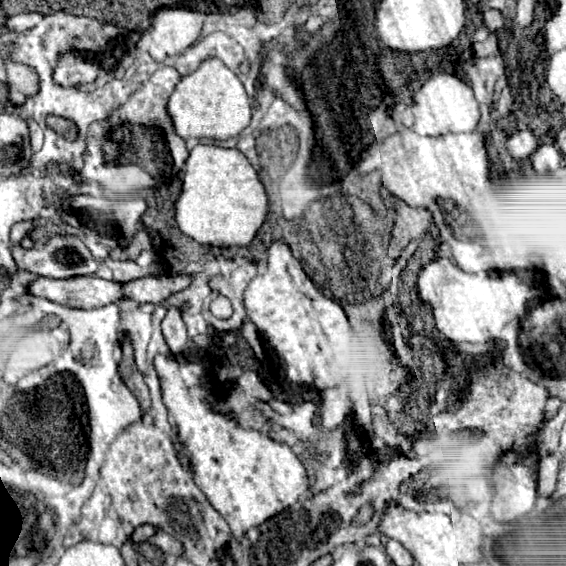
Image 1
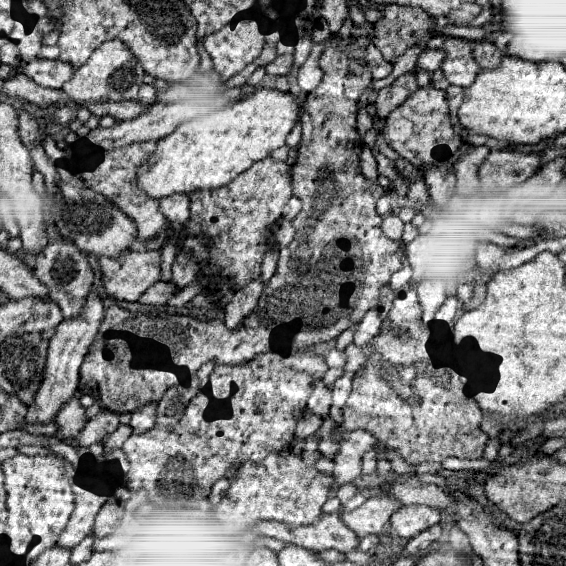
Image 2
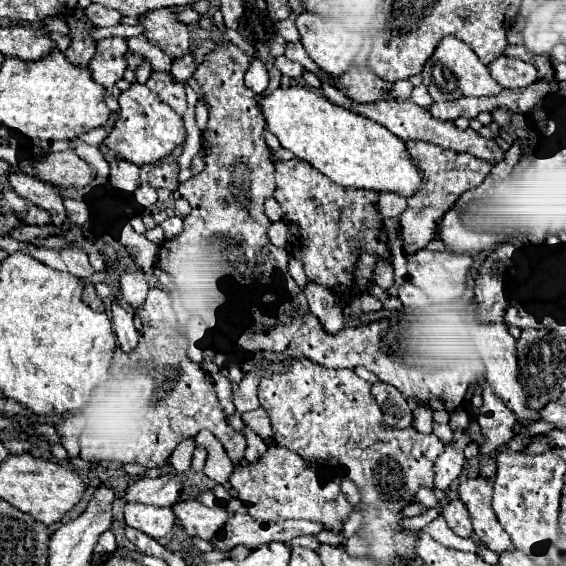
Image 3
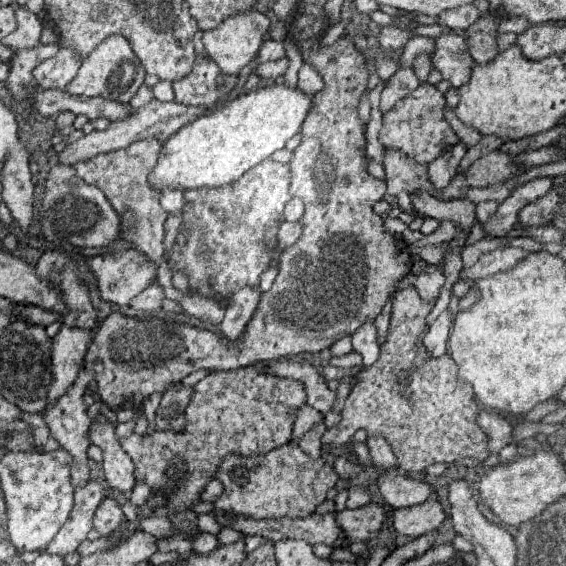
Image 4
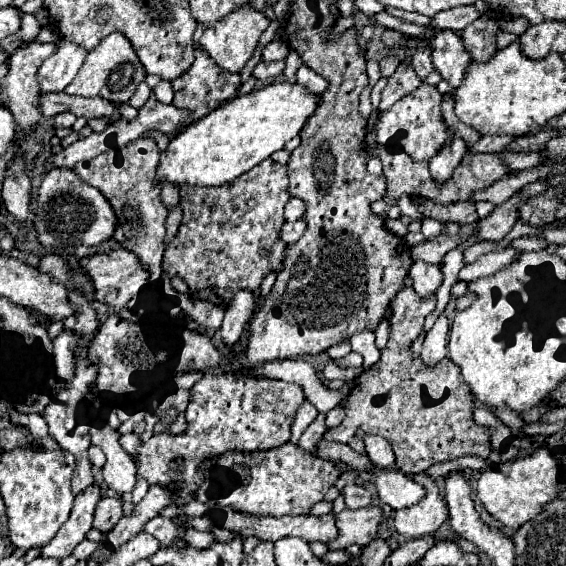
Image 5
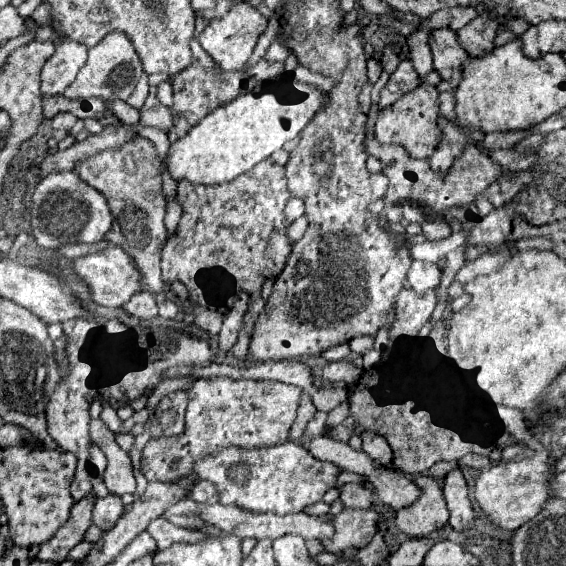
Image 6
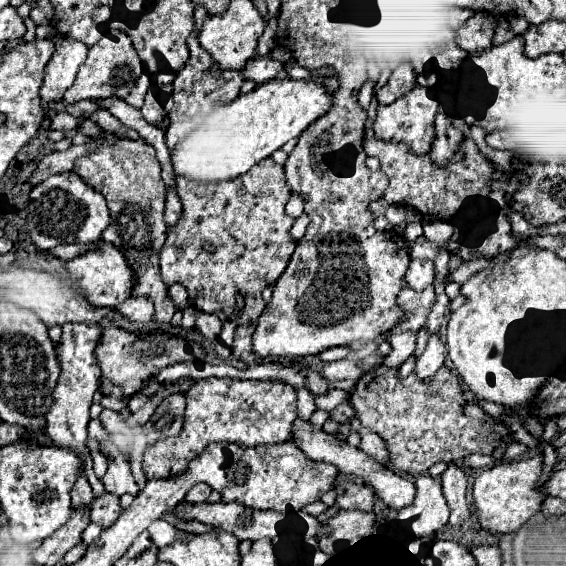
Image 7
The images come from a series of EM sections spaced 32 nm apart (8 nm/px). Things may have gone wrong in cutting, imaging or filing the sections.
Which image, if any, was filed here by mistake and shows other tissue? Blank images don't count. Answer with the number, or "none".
1

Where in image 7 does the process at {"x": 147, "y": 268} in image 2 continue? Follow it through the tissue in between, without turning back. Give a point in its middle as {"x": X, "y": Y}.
{"x": 103, "y": 274}

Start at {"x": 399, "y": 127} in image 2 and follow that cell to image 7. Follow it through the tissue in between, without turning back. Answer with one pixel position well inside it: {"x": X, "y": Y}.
{"x": 411, "y": 120}

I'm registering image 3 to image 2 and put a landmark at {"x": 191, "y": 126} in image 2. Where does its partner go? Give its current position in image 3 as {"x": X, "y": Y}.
{"x": 374, "y": 126}

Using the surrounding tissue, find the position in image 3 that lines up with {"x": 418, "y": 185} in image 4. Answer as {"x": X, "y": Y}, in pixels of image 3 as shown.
{"x": 147, "y": 185}

